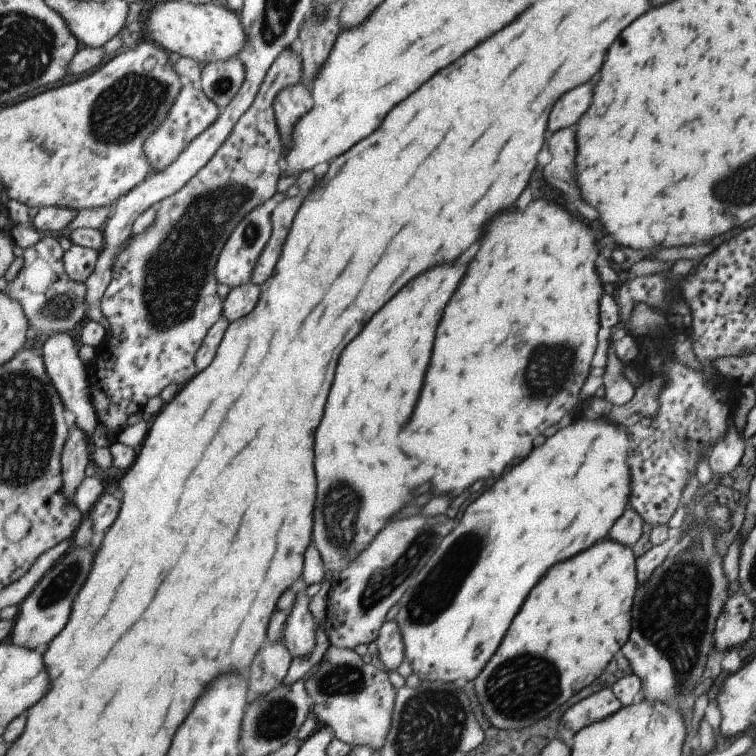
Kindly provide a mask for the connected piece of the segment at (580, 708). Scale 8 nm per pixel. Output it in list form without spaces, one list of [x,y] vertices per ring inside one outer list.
[[[611,688],[601,689],[581,699],[562,716],[558,732],[559,738],[568,745],[572,745],[574,736],[583,727],[606,719],[621,707],[623,707],[621,701],[614,695]]]

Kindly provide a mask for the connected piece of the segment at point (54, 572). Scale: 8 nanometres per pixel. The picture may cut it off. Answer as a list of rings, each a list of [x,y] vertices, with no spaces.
[[[72,548],[57,561],[57,564],[40,580],[32,593],[19,606],[19,614],[14,619],[14,629],[10,641],[20,647],[39,648],[49,646],[49,642],[67,626],[69,614],[73,610],[73,598],[79,594],[87,582],[89,570],[93,566],[93,552],[87,548]]]

